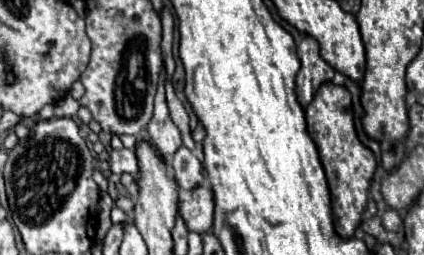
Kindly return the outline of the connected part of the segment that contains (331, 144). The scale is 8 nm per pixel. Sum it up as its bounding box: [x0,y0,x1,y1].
[306,83,378,237]

